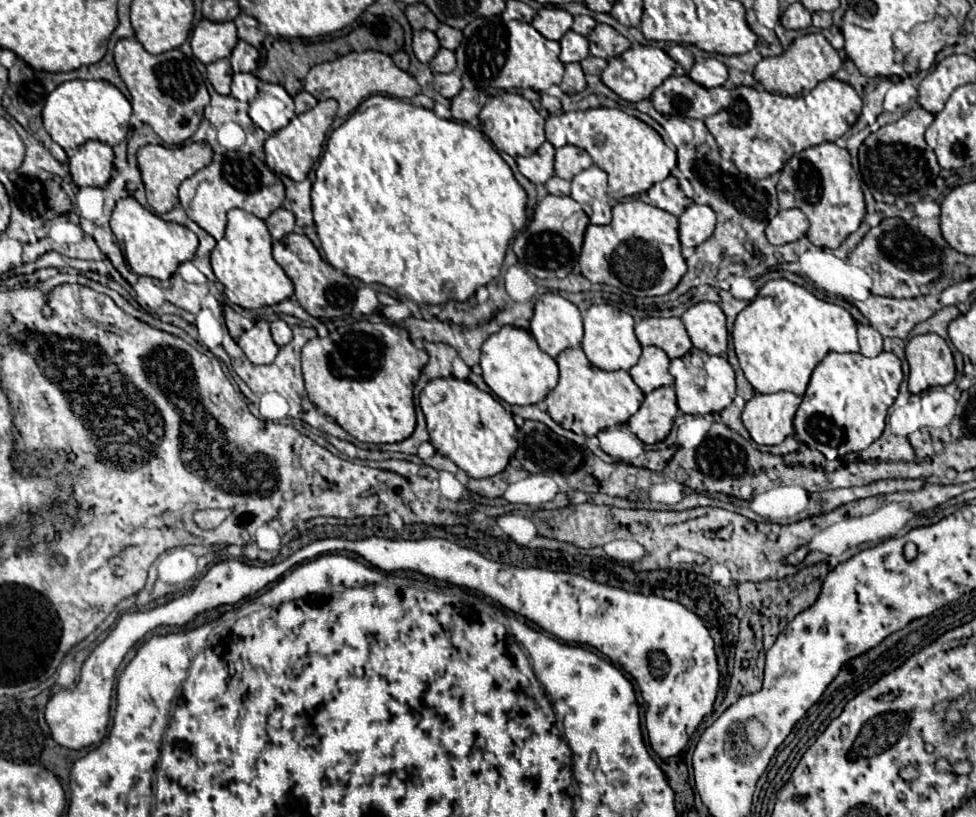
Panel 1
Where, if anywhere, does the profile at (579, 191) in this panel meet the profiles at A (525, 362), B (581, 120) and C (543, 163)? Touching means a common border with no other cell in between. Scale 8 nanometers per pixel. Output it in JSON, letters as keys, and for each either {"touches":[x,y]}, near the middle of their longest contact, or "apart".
{"A":"apart","B":{"touches":[607,180]},"C":"apart"}

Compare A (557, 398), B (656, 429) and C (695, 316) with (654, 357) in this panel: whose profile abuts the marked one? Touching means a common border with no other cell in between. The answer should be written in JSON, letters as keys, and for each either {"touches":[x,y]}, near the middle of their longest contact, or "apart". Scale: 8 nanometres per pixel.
{"A":{"touches":[635,383]},"B":{"touches":[657,387]},"C":"apart"}

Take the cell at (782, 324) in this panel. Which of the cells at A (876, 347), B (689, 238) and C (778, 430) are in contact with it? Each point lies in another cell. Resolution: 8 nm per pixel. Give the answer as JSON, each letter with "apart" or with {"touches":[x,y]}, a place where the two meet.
{"A":{"touches":[857,337]},"B":"apart","C":{"touches":[780,391]}}

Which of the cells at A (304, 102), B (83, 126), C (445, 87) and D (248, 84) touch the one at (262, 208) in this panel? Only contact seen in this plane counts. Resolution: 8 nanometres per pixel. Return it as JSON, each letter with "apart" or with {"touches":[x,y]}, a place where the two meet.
{"A":"apart","B":"apart","C":"apart","D":"apart"}

